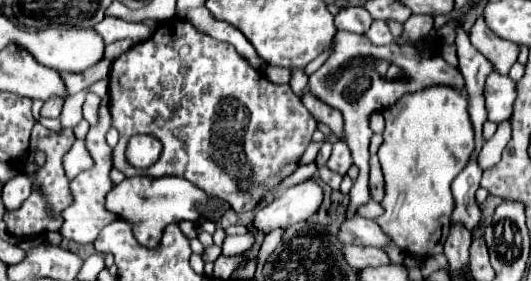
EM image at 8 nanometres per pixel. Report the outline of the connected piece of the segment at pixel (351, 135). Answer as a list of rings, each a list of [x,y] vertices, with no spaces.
[[[339,30],[333,38],[331,56],[325,64],[309,76],[309,90],[321,102],[337,108],[343,112],[345,118],[345,144],[351,150],[353,162],[359,166],[359,178],[353,182],[349,192],[349,206],[345,218],[353,218],[357,208],[369,202],[369,160],[370,139],[373,136],[369,128],[369,114],[373,112],[373,102],[379,108],[393,106],[403,94],[427,88],[431,84],[453,84],[455,88],[463,88],[463,76],[457,68],[449,66],[435,46],[429,48],[425,56],[419,56],[417,50],[409,44],[389,44],[389,46],[375,46],[363,34],[353,34],[347,30]]]

